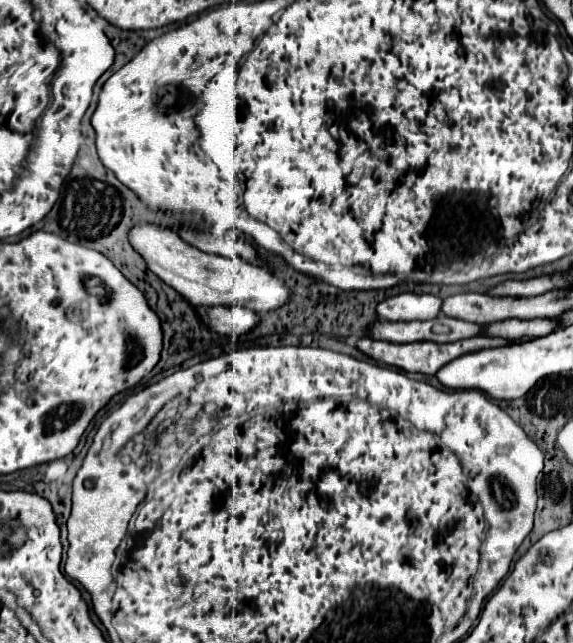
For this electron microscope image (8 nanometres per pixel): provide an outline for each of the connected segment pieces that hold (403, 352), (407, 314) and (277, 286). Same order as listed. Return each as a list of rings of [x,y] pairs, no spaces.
[[[475,336],[469,340],[457,340],[451,344],[433,344],[433,342],[413,342],[413,344],[393,344],[393,342],[381,342],[381,340],[371,340],[371,338],[363,338],[357,342],[357,348],[361,352],[365,352],[367,356],[371,356],[373,360],[385,362],[389,366],[401,368],[405,372],[421,372],[421,374],[437,374],[439,368],[443,368],[447,362],[469,354],[469,352],[477,352],[477,350],[485,350],[485,348],[495,348],[495,346],[509,346],[509,340],[493,340],[487,336]]]
[[[399,294],[383,300],[377,306],[377,314],[389,322],[409,320],[433,320],[441,312],[441,298],[433,294]]]
[[[133,224],[127,232],[129,244],[137,254],[143,256],[145,264],[149,264],[151,272],[159,276],[165,284],[169,284],[175,292],[179,292],[189,304],[199,306],[245,306],[255,312],[271,312],[281,308],[291,298],[291,288],[269,274],[267,270],[253,266],[241,258],[221,258],[217,254],[201,252],[189,244],[185,244],[175,232],[157,226],[157,224]]]

